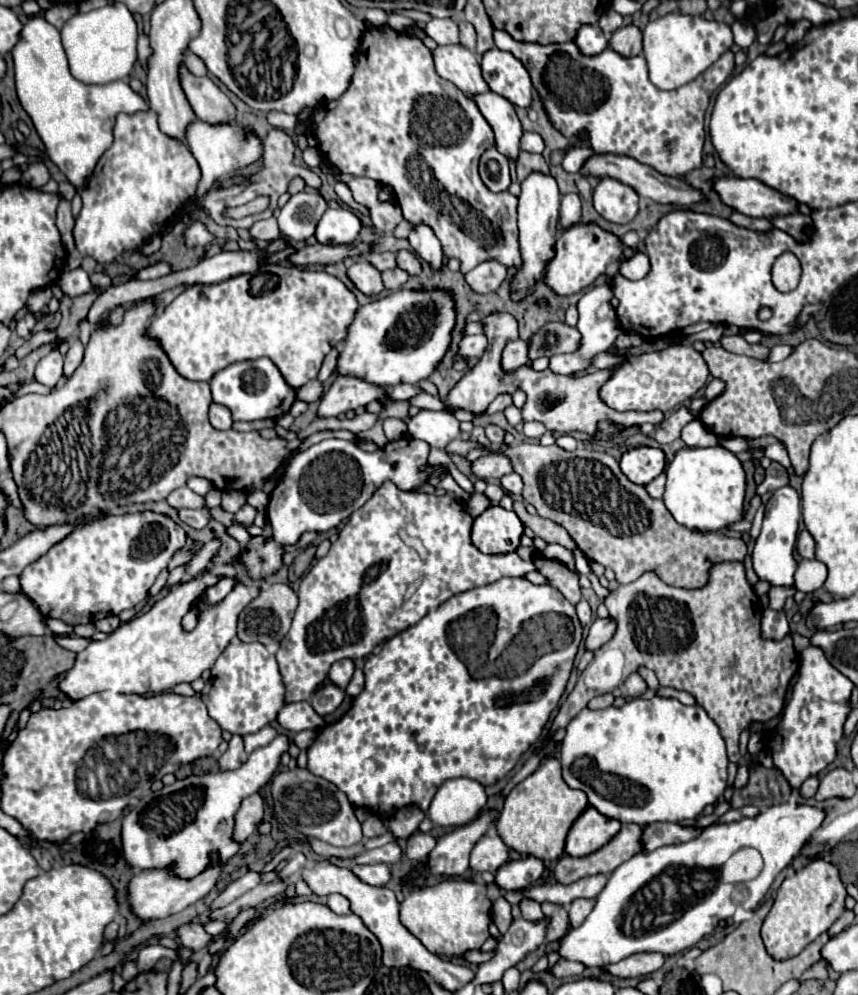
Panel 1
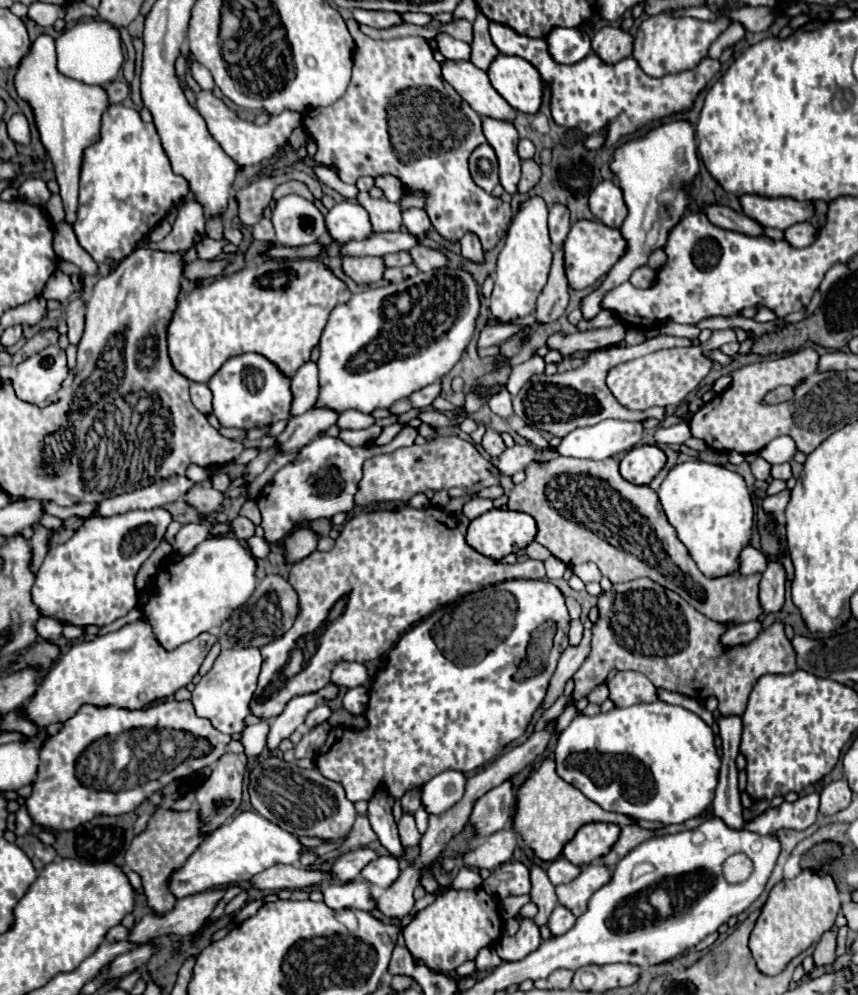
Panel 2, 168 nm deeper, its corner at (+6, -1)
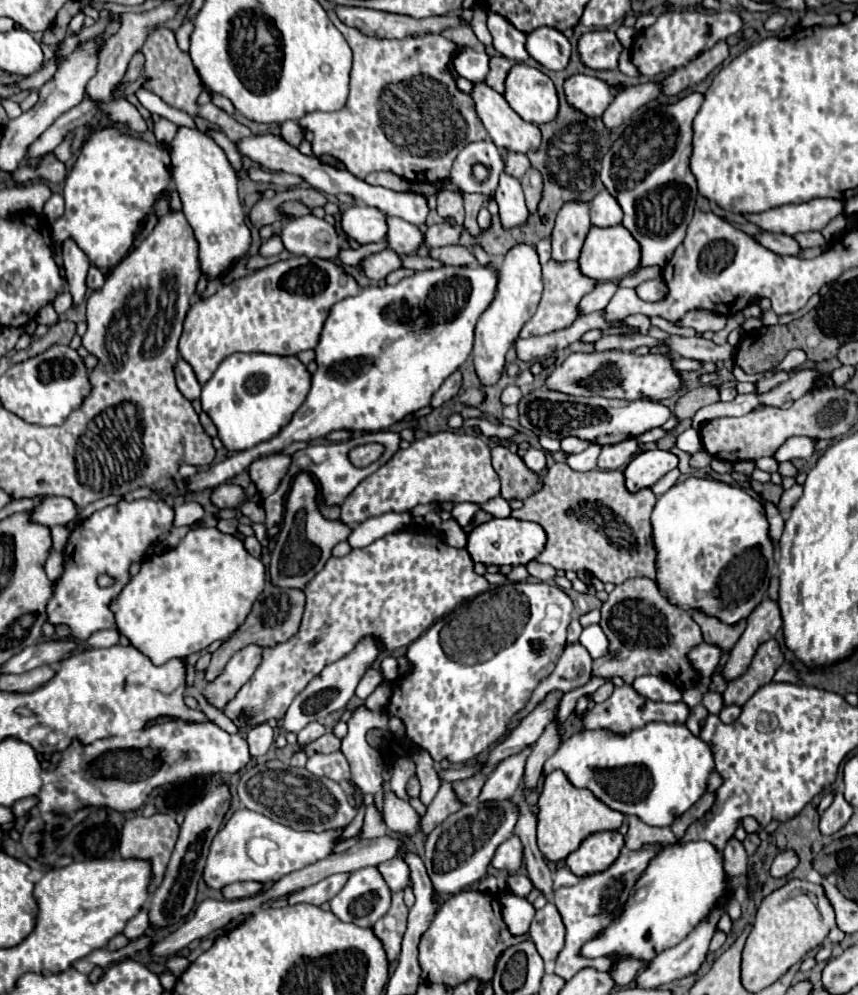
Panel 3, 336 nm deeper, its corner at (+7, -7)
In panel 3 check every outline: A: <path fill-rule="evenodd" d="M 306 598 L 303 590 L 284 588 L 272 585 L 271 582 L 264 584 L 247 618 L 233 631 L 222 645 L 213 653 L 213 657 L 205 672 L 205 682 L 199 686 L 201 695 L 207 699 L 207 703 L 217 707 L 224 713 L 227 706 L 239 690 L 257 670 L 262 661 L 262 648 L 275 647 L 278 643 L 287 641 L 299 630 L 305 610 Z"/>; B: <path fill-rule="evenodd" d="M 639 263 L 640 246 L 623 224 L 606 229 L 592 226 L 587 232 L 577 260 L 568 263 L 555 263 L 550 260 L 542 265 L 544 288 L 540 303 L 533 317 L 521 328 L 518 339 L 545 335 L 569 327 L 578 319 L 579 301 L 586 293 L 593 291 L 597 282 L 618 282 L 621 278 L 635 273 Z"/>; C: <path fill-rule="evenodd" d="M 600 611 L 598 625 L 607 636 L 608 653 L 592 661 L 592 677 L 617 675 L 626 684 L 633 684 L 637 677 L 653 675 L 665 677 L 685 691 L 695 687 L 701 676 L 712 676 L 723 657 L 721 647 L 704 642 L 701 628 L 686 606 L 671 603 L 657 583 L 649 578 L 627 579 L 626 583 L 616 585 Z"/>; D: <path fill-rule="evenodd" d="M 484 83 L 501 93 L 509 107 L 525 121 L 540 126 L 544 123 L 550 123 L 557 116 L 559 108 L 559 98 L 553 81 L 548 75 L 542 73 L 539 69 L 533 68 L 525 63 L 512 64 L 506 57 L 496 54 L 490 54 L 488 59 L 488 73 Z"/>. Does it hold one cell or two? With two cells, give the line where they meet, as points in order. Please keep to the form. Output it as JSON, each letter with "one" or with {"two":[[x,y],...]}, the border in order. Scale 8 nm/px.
{"A":{"two":[[261,648],[258,645],[248,644],[241,650],[238,650],[213,678],[205,681]]},"B":{"two":[[577,260],[578,270],[596,282]]},"C":{"two":[[703,642],[697,645],[688,656],[690,664],[700,676]]},"D":{"two":[[512,64],[503,80],[503,93]]}}

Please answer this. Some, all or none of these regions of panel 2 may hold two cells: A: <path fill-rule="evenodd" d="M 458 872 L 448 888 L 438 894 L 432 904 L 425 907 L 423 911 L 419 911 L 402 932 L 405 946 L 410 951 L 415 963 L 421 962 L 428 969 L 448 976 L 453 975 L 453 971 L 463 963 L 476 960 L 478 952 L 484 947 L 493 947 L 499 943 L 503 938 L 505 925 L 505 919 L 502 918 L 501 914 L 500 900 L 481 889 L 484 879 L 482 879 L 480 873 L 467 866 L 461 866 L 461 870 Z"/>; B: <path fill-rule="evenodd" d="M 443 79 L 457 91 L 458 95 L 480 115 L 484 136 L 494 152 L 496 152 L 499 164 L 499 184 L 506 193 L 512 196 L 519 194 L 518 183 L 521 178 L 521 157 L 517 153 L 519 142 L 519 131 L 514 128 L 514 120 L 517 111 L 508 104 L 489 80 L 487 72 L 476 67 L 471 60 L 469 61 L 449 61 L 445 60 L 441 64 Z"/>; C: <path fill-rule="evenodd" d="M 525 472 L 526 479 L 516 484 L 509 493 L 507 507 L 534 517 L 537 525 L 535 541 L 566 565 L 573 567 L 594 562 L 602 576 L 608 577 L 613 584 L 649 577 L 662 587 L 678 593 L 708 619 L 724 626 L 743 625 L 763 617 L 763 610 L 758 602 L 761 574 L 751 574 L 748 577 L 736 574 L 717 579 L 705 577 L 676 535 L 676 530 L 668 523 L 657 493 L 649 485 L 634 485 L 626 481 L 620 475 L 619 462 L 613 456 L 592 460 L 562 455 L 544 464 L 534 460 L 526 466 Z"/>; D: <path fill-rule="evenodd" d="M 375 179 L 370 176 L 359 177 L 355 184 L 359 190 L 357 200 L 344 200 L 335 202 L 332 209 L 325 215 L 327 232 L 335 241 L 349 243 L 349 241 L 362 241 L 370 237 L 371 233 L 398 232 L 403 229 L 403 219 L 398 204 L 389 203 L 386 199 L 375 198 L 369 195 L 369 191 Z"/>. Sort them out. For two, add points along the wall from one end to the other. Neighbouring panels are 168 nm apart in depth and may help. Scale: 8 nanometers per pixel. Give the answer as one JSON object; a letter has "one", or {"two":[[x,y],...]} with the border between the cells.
{"A":{"two":[[447,888],[455,890],[480,888]]},"B":{"two":[[482,118],[490,116],[512,123]]},"C":"one","D":{"two":[[356,202],[367,212],[373,231]]}}

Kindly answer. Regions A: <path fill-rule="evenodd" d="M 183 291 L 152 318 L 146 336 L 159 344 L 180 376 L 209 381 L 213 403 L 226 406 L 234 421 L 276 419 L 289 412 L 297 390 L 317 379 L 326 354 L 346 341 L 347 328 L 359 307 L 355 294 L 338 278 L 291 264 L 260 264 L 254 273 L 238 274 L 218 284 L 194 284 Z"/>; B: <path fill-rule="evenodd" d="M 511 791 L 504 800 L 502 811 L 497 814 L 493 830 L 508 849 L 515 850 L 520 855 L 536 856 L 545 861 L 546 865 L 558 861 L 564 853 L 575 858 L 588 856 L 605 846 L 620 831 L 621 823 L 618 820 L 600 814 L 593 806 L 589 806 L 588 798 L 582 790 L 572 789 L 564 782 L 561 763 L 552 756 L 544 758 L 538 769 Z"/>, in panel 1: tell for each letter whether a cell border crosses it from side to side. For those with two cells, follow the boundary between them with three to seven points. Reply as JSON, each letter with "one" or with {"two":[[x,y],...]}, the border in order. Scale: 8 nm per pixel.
{"A":{"two":[[209,381],[220,369],[234,361],[266,356],[276,366],[285,381],[296,391]]},"B":{"two":[[589,807],[568,829],[564,841],[565,852]]}}

